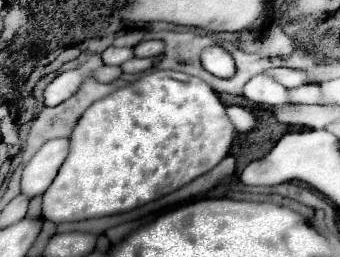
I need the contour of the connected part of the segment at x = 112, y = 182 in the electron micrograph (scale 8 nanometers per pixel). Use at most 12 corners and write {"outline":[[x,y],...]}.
{"outline":[[204,80],[94,102],[44,192],[78,222],[162,198],[234,140]]}

